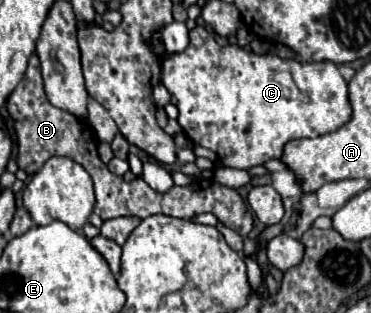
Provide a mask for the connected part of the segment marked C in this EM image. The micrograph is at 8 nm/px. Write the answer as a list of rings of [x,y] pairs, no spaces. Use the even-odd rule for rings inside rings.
[[[204,27],[190,31],[190,45],[186,51],[162,59],[162,83],[176,99],[180,113],[178,123],[186,137],[194,145],[202,145],[216,153],[216,165],[200,171],[198,179],[212,179],[218,167],[236,167],[248,171],[256,165],[264,165],[270,159],[280,159],[288,141],[330,133],[348,123],[352,117],[348,83],[342,79],[332,61],[300,63],[272,55],[254,55],[238,45],[220,47]]]

